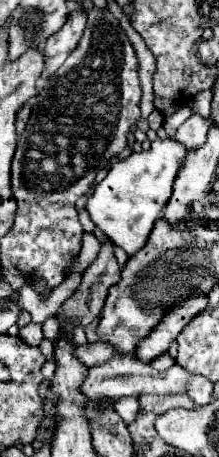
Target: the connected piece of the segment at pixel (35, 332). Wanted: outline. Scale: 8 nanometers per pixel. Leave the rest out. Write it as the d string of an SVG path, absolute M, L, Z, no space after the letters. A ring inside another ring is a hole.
M29 322L27 326L23 326L19 330L19 338L23 342L29 342L29 346L39 346L41 340L45 338L43 336L43 324L37 324L37 322Z

